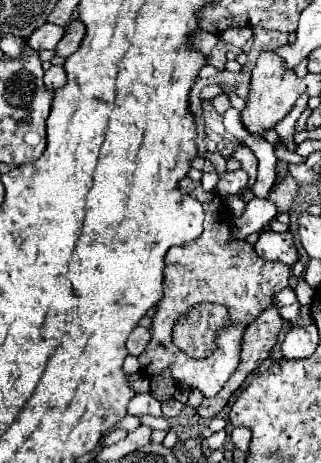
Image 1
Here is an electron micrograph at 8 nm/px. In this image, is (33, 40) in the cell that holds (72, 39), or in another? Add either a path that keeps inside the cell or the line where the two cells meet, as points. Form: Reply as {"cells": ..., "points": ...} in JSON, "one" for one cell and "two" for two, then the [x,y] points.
{"cells":"two","points":[[55,49],[57,47],[57,44],[61,41],[61,38],[63,38],[63,36],[65,35],[66,29]]}

